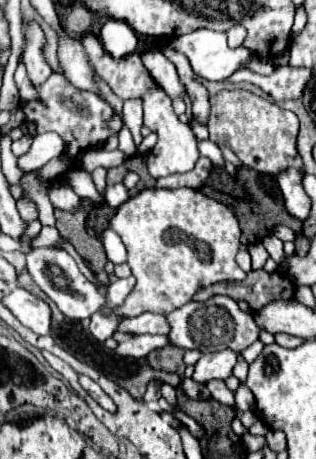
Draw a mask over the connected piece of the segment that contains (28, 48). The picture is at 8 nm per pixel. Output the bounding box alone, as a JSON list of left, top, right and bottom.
[23,23,53,87]

